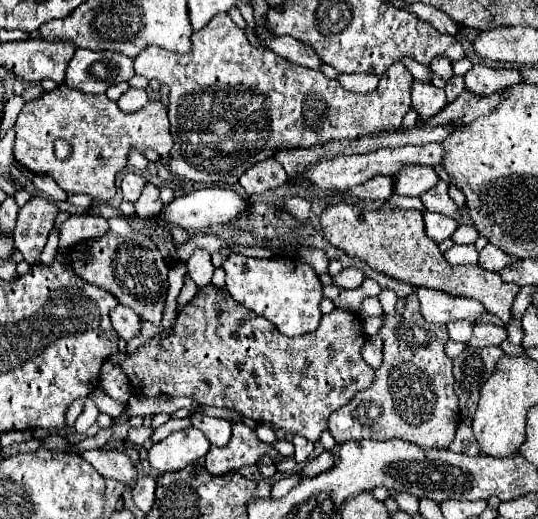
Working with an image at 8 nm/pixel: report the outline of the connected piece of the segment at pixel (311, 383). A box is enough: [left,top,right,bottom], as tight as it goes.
[109,283,373,441]

